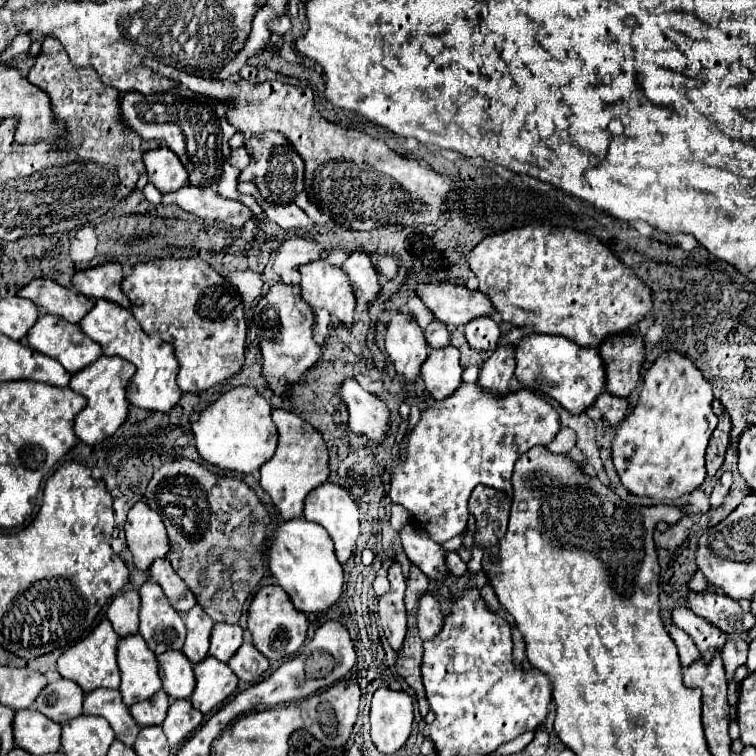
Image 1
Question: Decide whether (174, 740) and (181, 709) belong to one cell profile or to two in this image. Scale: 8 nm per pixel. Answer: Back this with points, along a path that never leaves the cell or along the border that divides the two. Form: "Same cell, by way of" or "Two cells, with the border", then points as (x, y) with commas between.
Same cell, by way of (168, 724)

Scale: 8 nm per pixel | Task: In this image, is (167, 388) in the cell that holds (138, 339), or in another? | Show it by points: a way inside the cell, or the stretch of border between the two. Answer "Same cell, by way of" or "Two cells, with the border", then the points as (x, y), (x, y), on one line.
Same cell, by way of (145, 339), (150, 391), (161, 397)

